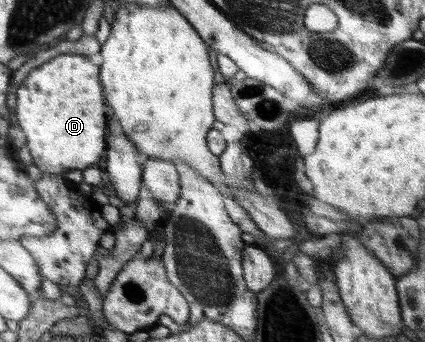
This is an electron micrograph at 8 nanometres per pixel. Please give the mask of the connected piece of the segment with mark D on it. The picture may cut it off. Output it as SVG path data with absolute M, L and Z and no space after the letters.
M60 55L50 63L34 69L17 89L16 118L24 129L26 145L36 167L42 173L62 175L72 169L84 170L96 165L106 149L106 115L104 115L104 95L98 81L98 65L94 65L84 55Z

